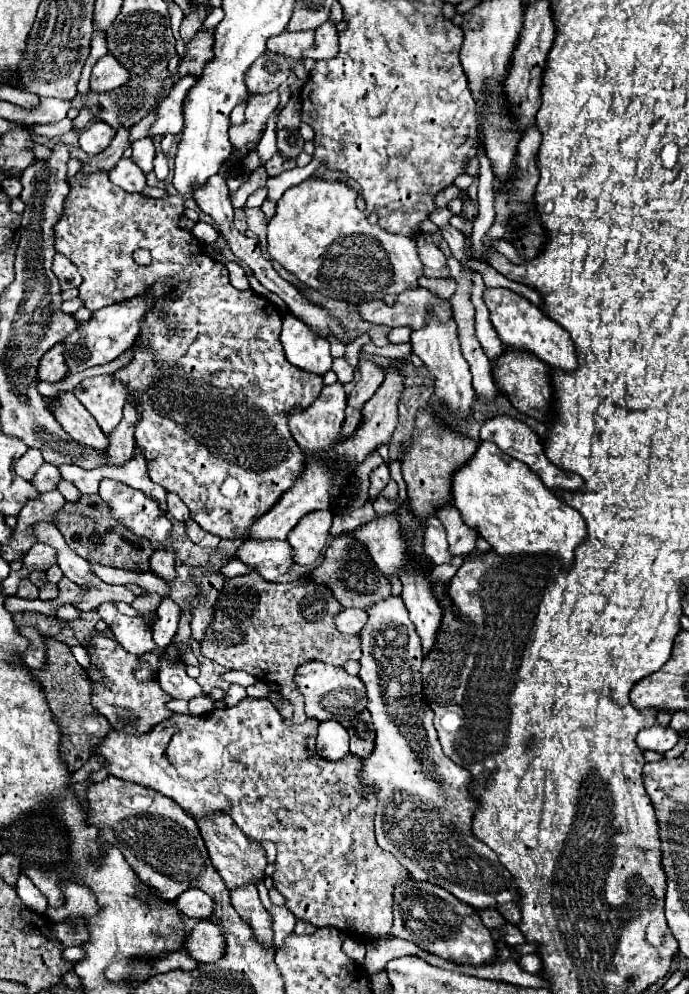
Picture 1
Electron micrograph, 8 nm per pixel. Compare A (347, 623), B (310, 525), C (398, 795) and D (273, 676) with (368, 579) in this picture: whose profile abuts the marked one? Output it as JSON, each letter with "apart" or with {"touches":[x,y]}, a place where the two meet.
{"A":{"touches":[354,608]},"B":{"touches":[322,553]},"C":{"touches":[377,601]},"D":{"touches":[326,588]}}

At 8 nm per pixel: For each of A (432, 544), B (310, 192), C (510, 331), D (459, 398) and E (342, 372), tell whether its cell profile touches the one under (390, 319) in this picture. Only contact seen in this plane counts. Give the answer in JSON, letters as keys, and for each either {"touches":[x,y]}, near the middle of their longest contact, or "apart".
{"A":"apart","B":{"touches":[369,300]},"C":"apart","D":{"touches":[432,318]},"E":"apart"}

